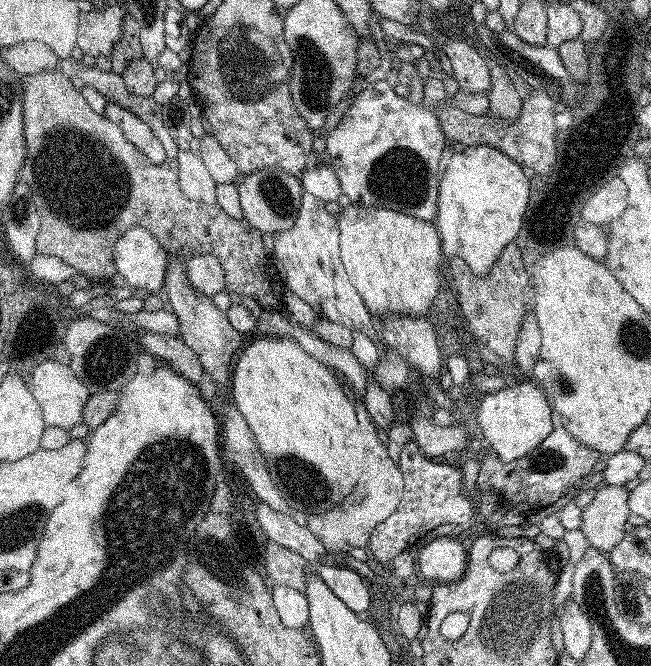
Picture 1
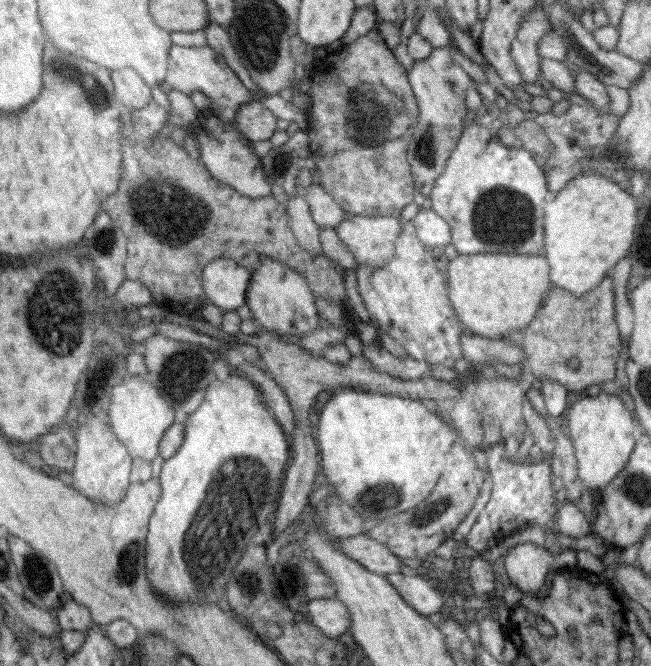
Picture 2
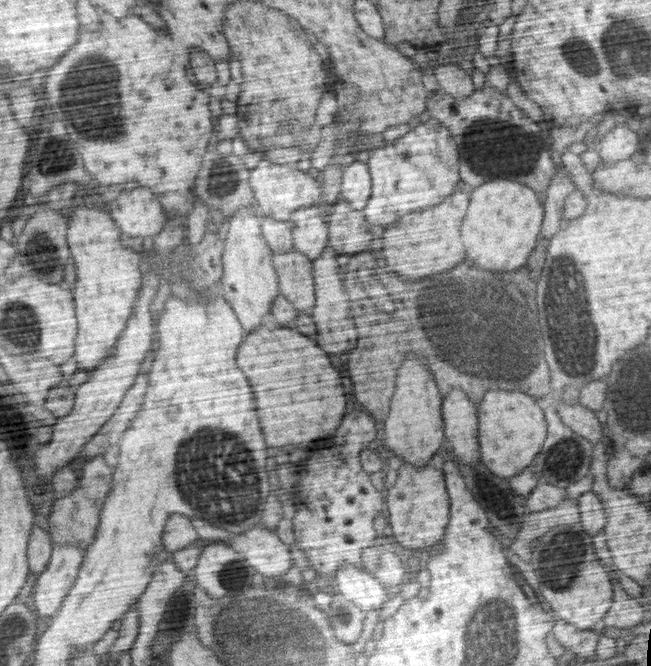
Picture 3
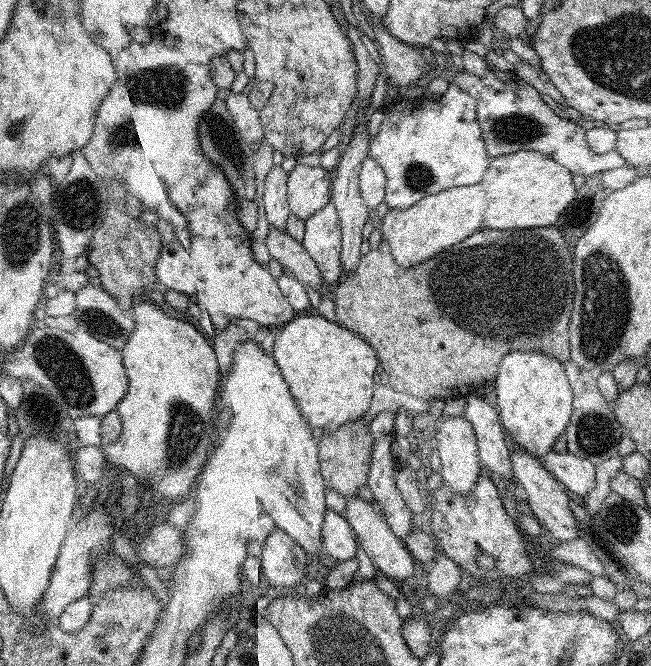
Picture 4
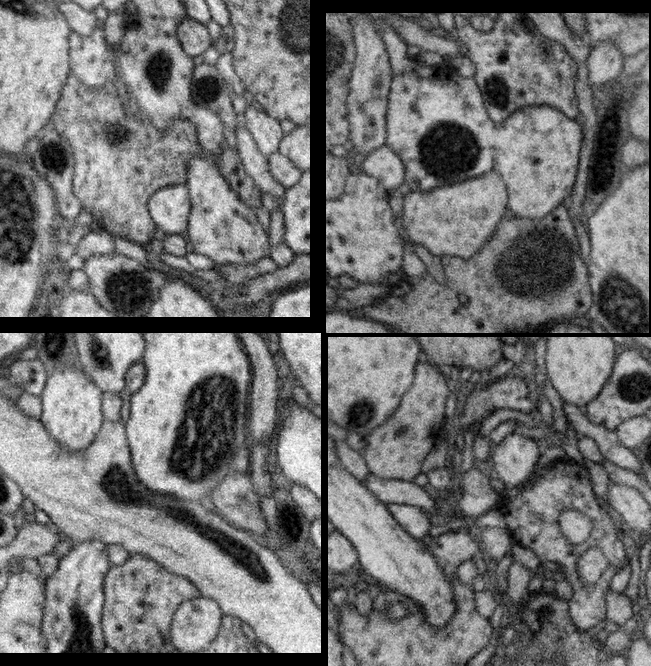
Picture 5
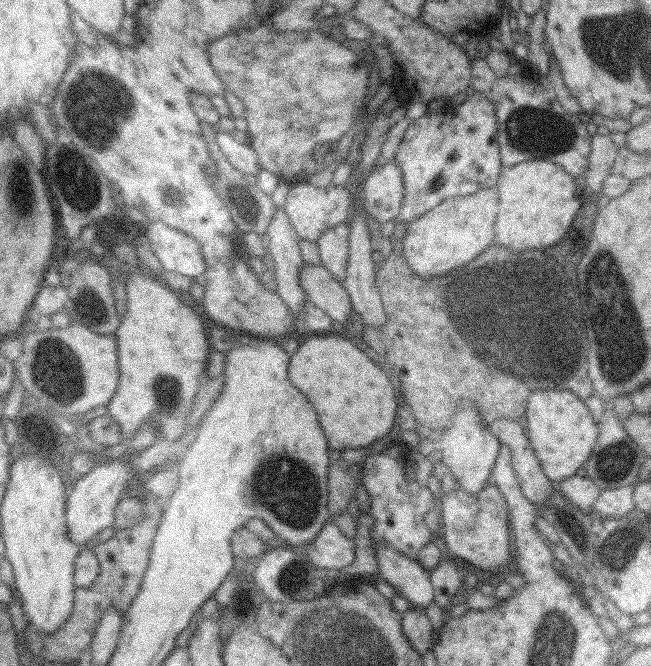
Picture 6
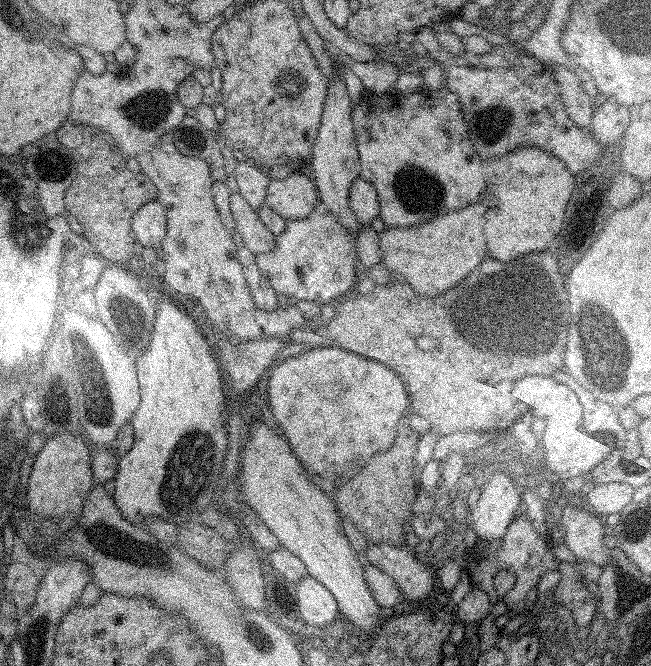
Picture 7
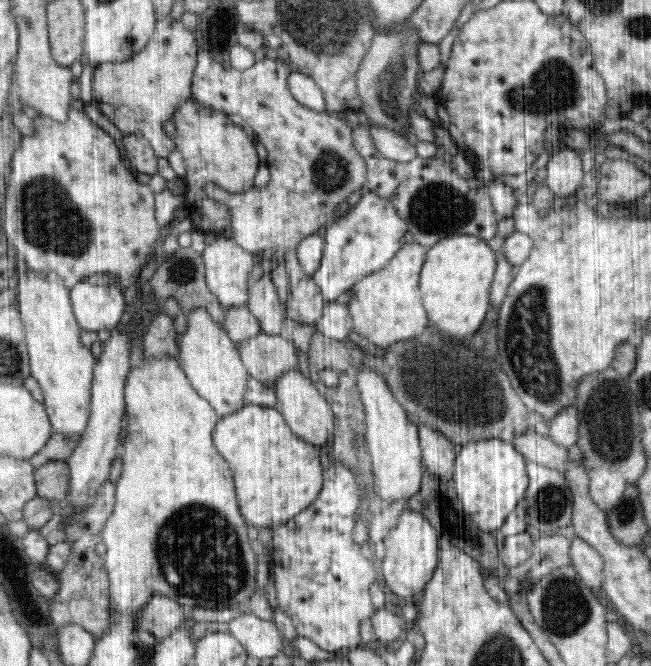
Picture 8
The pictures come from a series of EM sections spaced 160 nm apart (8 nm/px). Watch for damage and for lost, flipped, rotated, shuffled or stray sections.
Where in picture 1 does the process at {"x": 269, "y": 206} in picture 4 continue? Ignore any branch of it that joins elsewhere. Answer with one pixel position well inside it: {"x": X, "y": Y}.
{"x": 214, "y": 156}

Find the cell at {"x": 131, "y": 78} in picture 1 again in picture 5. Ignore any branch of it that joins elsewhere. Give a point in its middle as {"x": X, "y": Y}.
{"x": 195, "y": 40}

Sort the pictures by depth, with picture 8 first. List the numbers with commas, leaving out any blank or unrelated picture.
8, 3, 6, 4, 7, 5, 2, 1

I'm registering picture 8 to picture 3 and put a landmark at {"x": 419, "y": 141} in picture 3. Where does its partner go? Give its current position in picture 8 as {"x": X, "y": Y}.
{"x": 367, "y": 206}

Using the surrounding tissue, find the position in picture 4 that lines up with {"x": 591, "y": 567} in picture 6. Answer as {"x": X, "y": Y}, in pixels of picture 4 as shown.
{"x": 602, "y": 549}

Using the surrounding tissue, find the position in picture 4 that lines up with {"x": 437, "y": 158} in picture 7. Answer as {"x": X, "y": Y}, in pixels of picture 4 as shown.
{"x": 449, "y": 149}

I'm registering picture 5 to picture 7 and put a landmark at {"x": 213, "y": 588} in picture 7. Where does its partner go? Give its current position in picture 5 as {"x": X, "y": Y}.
{"x": 228, "y": 541}

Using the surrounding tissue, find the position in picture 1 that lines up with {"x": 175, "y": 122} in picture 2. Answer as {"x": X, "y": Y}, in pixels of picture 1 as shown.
{"x": 81, "y": 87}

